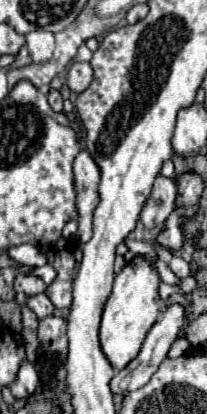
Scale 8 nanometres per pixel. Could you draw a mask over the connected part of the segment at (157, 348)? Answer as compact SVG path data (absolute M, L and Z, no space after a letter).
M171 304L149 330L137 358L133 358L125 368L115 372L111 380L111 392L127 394L147 384L149 378L157 372L159 364L167 358L169 346L179 336L183 324L185 324L185 308L179 304Z

